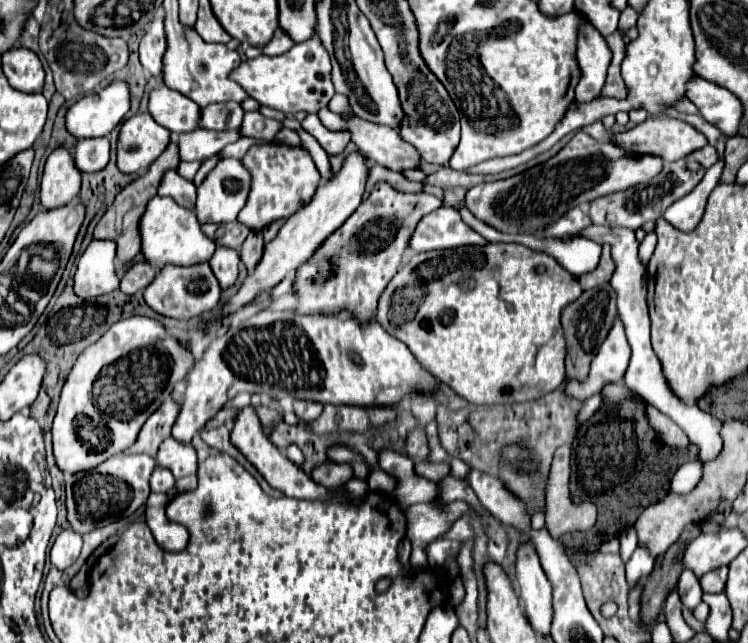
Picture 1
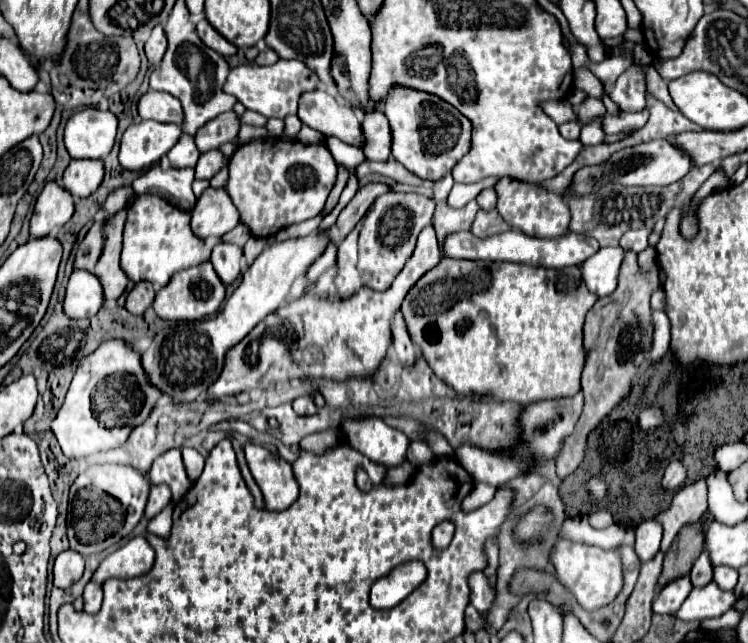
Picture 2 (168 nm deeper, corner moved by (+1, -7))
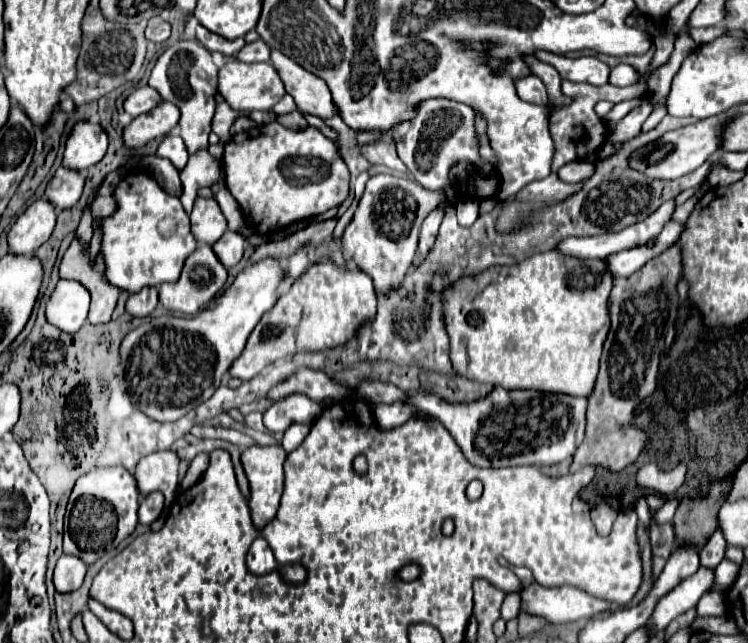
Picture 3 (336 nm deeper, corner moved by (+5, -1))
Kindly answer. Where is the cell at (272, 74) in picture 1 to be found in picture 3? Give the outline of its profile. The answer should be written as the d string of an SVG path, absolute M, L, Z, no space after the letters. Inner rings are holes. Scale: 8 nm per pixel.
M231 60L225 68L219 70L217 92L225 98L225 102L237 112L253 112L253 110L273 110L273 106L283 98L285 88L277 74L277 70L265 64L243 64L239 60Z

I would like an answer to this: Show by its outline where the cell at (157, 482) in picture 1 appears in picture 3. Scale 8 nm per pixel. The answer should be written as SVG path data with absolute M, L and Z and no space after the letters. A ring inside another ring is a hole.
M153 492L143 496L139 504L139 522L145 526L151 526L159 518L161 510L163 510L163 494Z

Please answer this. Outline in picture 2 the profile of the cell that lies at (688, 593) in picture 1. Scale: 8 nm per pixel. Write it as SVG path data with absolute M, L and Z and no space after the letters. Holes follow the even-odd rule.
M703 552L703 554L695 560L689 578L691 578L693 588L703 588L703 584L709 584L709 582L711 582L711 578L713 578L713 566L711 566L711 562L709 562L707 552Z

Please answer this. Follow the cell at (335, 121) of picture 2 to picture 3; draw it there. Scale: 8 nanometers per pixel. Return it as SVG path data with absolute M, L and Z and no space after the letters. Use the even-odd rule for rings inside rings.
M271 50L271 64L275 66L275 70L279 70L287 94L295 98L295 104L301 112L319 118L331 118L337 114L337 108L331 100L331 92L321 78L307 72L277 50Z

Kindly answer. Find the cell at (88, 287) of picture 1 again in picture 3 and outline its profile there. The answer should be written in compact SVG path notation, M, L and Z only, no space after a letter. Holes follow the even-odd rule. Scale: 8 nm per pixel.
M59 280L47 302L45 318L55 328L73 334L87 322L87 310L89 292L75 280Z

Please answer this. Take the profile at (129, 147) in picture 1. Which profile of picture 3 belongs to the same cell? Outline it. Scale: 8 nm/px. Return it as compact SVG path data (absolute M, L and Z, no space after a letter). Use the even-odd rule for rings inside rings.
M163 100L159 106L155 106L155 110L137 116L125 128L125 132L123 132L125 146L141 148L149 140L163 138L163 136L171 134L171 130L177 126L177 122L179 122L179 108L175 104Z

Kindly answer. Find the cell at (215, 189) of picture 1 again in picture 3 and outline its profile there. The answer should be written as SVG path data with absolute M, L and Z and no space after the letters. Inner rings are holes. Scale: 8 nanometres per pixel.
M197 198L193 212L191 212L191 232L197 238L197 242L215 244L223 232L227 230L227 220L217 204L215 198Z

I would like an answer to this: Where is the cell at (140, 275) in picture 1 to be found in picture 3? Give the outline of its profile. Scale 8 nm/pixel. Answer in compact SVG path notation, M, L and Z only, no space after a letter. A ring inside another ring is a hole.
M147 286L141 292L129 296L129 300L127 300L127 312L131 316L135 316L135 318L145 318L145 316L149 316L155 310L157 304L159 304L157 288Z

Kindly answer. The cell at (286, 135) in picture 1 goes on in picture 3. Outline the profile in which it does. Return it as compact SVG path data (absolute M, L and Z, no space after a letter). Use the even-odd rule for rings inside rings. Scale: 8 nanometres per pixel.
M285 94L275 106L273 106L273 112L275 114L287 114L287 112L293 112L297 106L295 106L295 102L293 102L293 98L289 96L289 94Z

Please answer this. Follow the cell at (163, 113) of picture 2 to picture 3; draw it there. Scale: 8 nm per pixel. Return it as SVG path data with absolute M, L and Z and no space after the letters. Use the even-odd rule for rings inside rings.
M141 86L127 96L127 100L123 102L123 108L135 118L135 116L151 112L159 102L161 102L161 96L157 90L153 90L151 86Z

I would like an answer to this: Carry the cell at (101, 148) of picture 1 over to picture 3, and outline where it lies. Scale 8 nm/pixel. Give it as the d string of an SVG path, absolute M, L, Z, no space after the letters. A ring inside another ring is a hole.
M59 168L53 178L49 180L47 184L47 190L45 190L45 198L57 206L59 210L65 210L65 208L71 208L77 204L77 200L81 198L81 192L83 192L83 184L85 184L85 178L81 174L77 174L75 170L67 170L67 168Z

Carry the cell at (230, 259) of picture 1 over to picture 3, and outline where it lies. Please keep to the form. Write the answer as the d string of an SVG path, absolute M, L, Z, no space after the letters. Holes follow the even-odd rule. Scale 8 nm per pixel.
M227 230L213 244L213 252L217 254L217 258L225 268L235 266L243 258L243 250L245 250L245 238L239 232L231 232L231 230Z

